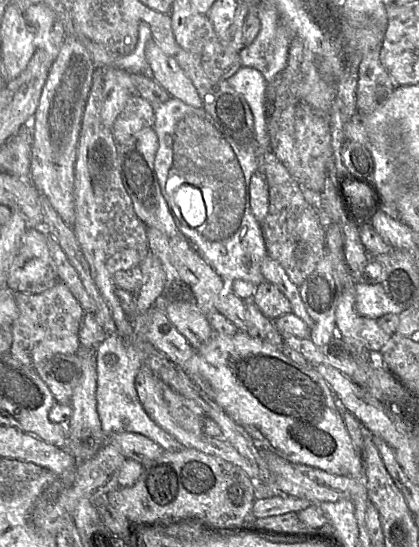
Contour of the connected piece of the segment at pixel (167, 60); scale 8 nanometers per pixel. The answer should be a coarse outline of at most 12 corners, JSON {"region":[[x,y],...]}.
{"region":[[153,40],[145,56],[149,75],[170,97],[195,108],[203,102],[177,61]]}

